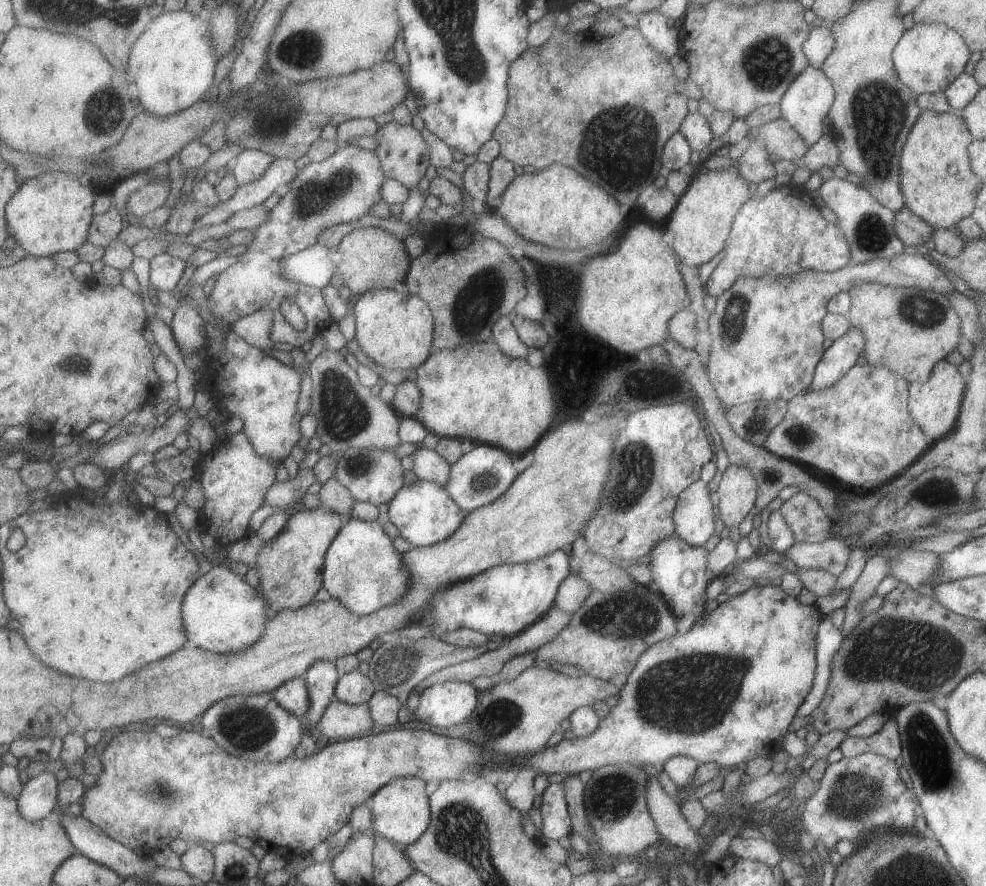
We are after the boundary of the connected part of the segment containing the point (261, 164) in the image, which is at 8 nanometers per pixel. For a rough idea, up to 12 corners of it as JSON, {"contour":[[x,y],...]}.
{"contour":[[246,149],[236,160],[241,185],[263,179],[276,159]]}

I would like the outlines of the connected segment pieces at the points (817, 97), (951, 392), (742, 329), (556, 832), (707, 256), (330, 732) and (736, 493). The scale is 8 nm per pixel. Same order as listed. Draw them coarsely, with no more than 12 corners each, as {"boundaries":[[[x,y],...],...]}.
{"boundaries":[[[808,65],[781,98],[781,117],[810,148],[835,90]],[[942,359],[909,383],[910,414],[932,442],[954,430],[966,380]],[[924,255],[738,277],[709,318],[726,409],[810,388],[828,301],[954,290]],[[565,782],[547,787],[541,838],[562,840],[575,827]],[[736,167],[694,176],[667,221],[682,264],[724,250],[752,196]],[[336,698],[317,728],[344,741],[377,725],[370,703]],[[730,464],[718,488],[720,520],[738,526],[757,501],[748,467]]]}

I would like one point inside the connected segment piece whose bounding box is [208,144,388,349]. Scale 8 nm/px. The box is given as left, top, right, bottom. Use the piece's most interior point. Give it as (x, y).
(343, 188)

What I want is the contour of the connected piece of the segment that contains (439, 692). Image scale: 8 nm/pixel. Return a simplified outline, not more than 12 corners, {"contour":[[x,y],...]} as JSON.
{"contour":[[474,683],[428,687],[417,716],[432,726],[468,724],[481,705]]}

